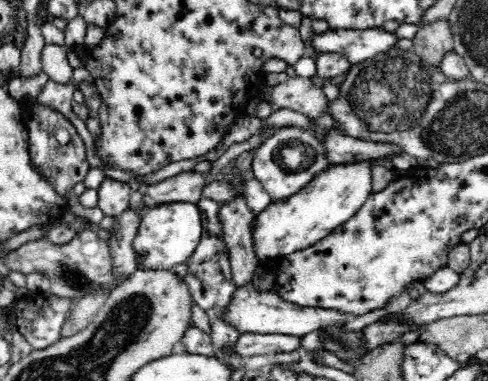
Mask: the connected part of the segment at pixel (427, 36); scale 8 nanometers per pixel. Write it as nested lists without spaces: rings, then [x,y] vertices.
[[[447,19],[422,24],[412,41],[411,50],[434,68],[440,67],[444,54],[454,51],[453,33]]]

